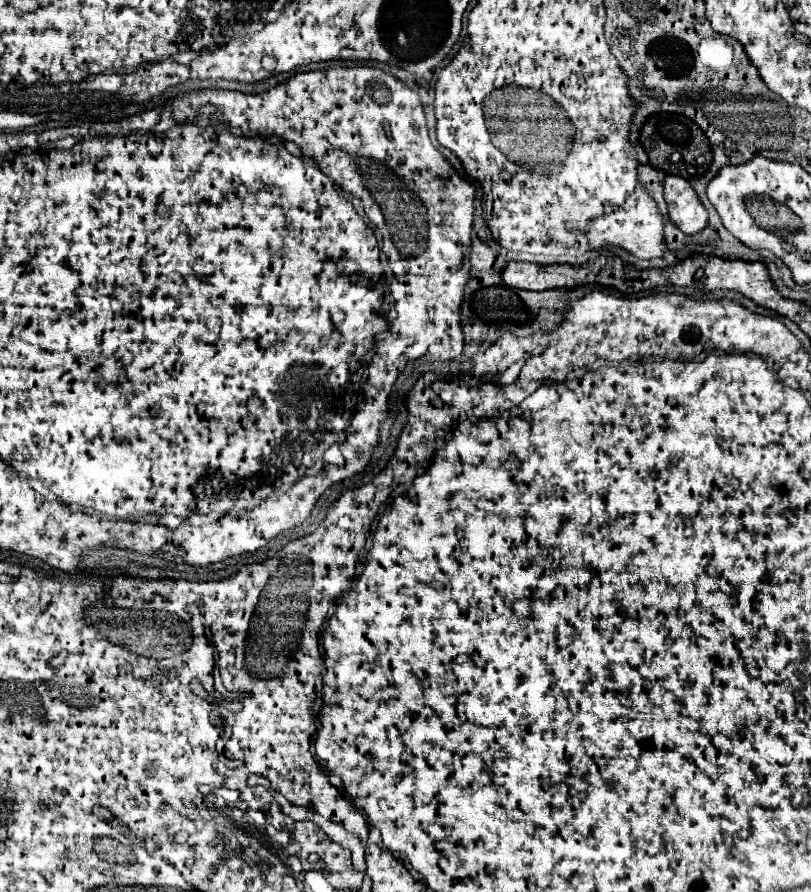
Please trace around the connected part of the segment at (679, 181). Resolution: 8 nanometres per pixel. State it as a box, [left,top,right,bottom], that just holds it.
[663,176,709,234]

